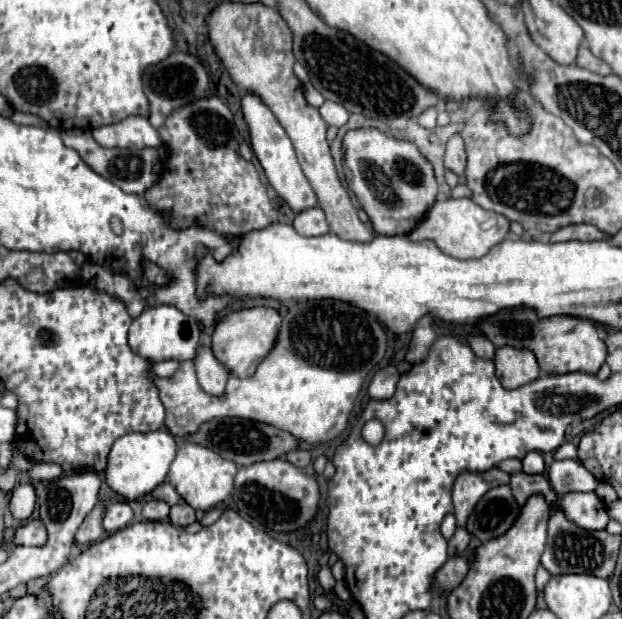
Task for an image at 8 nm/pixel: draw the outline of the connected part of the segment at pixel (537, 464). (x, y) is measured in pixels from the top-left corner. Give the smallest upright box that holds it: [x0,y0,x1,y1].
[522,452,544,474]

